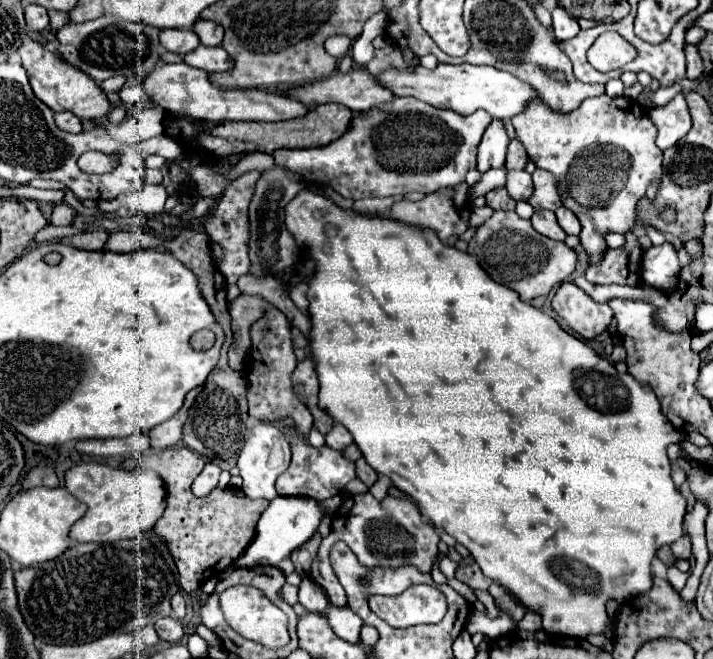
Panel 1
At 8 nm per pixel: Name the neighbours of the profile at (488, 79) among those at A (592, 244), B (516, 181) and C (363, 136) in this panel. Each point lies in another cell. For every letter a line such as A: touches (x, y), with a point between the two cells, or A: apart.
A: touches (524, 107)
B: apart
C: touches (446, 108)

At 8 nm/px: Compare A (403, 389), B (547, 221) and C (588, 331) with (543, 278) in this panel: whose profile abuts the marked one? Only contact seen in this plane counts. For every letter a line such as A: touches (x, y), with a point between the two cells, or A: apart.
A: touches (496, 279)
B: touches (542, 233)
C: touches (556, 288)

